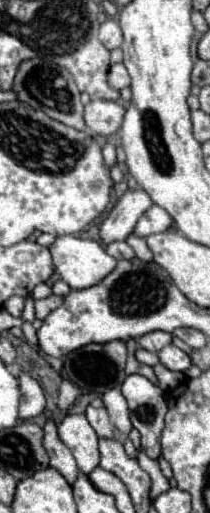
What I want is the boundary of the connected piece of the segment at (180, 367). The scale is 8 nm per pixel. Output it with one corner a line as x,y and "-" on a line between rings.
167,345
165,349
159,351
159,361
169,369
169,371
187,371
191,367
191,359
189,355
185,355
181,349
177,349
175,345

